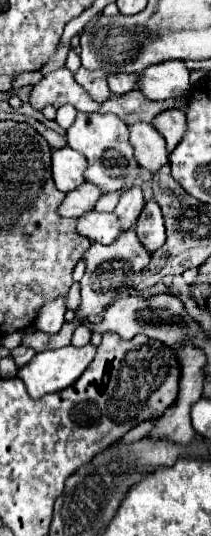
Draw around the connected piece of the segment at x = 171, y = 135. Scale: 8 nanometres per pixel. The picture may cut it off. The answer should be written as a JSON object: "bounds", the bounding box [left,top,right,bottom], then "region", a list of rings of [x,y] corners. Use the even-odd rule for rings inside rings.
{"bounds":[153,108,187,154],"region":[[[177,108],[167,110],[167,112],[159,114],[159,116],[155,116],[153,124],[165,136],[165,140],[167,140],[167,152],[169,154],[177,148],[177,144],[187,134],[187,116],[185,116],[185,112],[177,110]]]}

